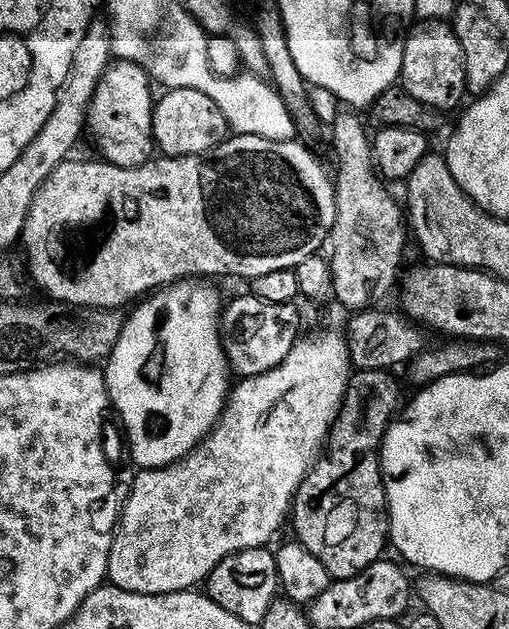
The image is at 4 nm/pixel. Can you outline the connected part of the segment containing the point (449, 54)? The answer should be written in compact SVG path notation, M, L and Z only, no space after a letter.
M422 20L407 33L401 81L407 92L416 96L416 100L439 111L447 112L453 106L463 105L462 97L467 97L468 94L466 61L460 40L454 35L453 25L442 20Z

